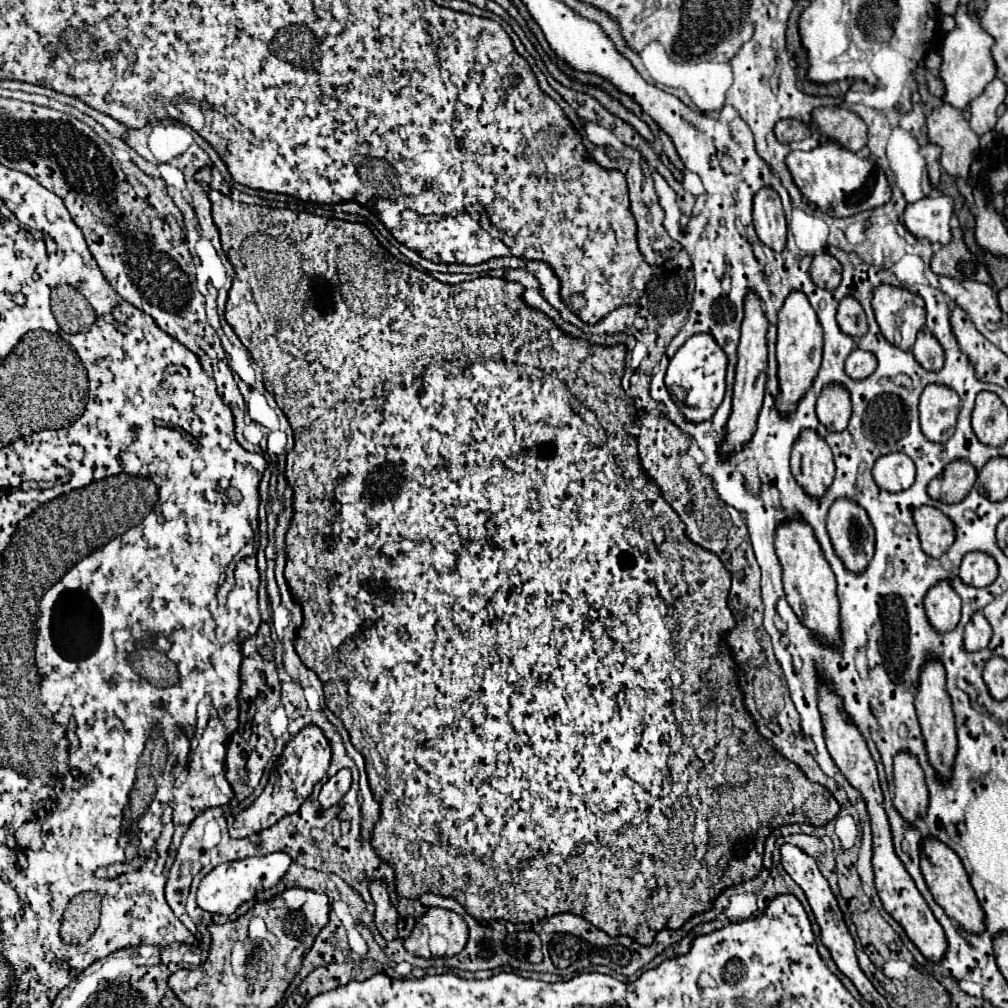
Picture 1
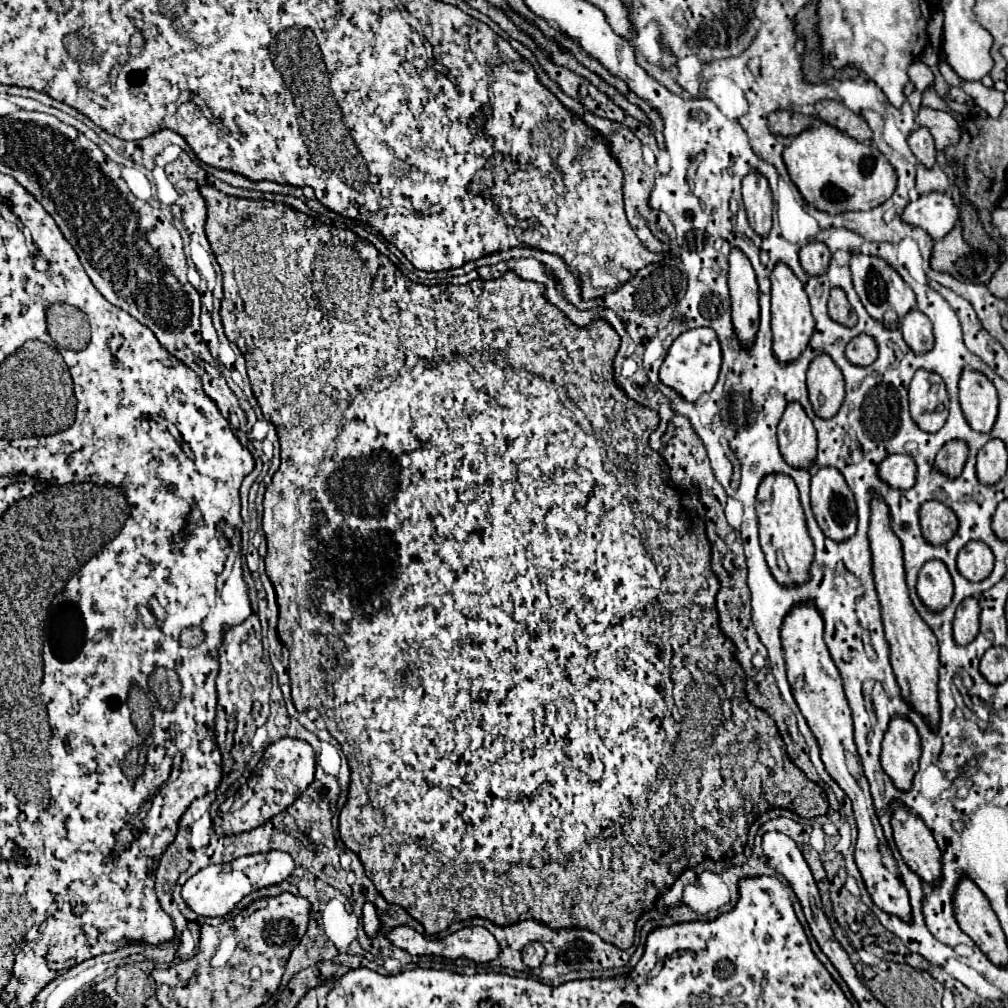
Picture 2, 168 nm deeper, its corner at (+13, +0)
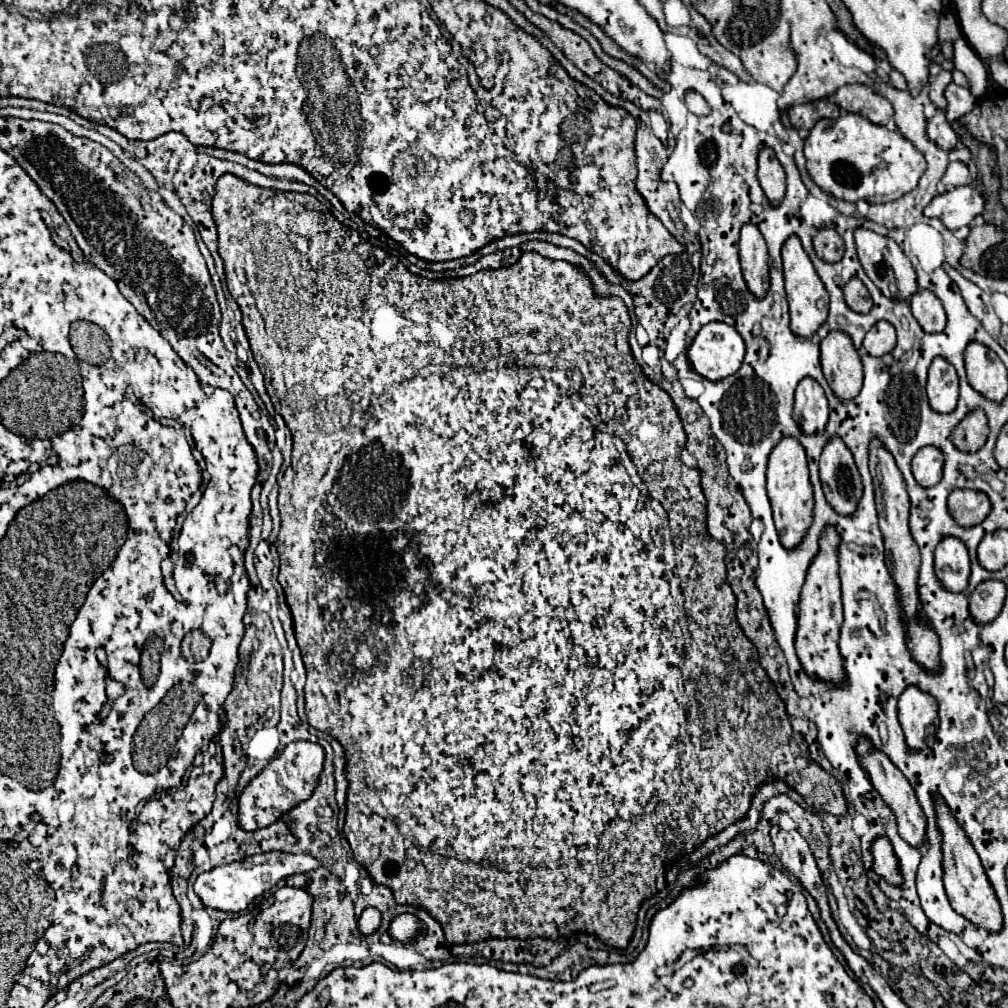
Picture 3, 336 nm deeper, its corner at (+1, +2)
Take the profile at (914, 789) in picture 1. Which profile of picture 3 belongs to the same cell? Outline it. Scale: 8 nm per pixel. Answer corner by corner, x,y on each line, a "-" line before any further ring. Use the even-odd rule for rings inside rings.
908,686
898,700
898,718
908,746
922,750
932,740
932,734
936,734
938,704
930,692

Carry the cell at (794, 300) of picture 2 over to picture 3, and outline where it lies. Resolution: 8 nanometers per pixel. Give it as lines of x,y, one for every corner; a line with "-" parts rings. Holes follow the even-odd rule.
790,236
784,246
782,246
782,262
784,262
784,280
786,280
786,294
788,294
788,304
790,304
790,318
792,318
792,332
802,336
802,338
810,338
826,320
828,316
828,292
814,268
814,264
810,262
808,254
804,252
798,236

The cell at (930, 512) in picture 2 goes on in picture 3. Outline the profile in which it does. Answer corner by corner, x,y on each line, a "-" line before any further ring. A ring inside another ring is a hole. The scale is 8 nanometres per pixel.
954,490
948,498
948,506
960,526
976,526
992,512
990,498
978,490

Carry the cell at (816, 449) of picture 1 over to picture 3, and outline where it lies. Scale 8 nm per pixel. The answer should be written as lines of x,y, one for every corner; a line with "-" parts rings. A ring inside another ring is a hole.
802,378
796,388
794,420
806,432
814,434
828,422
828,400
822,386
814,378

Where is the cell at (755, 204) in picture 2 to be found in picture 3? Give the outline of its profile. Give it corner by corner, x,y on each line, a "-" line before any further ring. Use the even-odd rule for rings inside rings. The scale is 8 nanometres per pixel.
768,146
762,148
758,154
758,180
764,194
772,198
772,202
780,202
780,198
784,198
786,174
774,150

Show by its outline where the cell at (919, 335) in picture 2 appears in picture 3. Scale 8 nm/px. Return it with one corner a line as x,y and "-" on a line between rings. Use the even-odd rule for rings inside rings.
918,290
910,298
912,314
918,320
918,324
924,328
924,332
940,332
946,326
946,312
942,302
936,298
934,292
930,290

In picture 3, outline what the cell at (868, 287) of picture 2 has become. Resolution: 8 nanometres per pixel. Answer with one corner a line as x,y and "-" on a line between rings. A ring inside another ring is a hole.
856,228
854,230
854,240
856,240
856,248
858,248
858,258
862,268
866,270
866,274
870,276
870,280
888,296
896,296
896,298
904,298
908,300
912,294
916,294
918,284
916,284
916,272
910,264
910,260
906,258
906,254
900,250
900,246
882,234
876,234
872,230
866,228

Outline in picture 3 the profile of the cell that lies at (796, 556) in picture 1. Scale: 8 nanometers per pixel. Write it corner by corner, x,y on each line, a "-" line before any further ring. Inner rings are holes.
784,436
774,446
774,450
770,452
766,478
768,478
768,498
772,504
780,542
786,548
798,546
800,538
804,538
804,534
808,530
808,522
812,522
814,496
812,496
812,484
810,484
810,476
808,476
806,452
804,452
804,446
794,436

